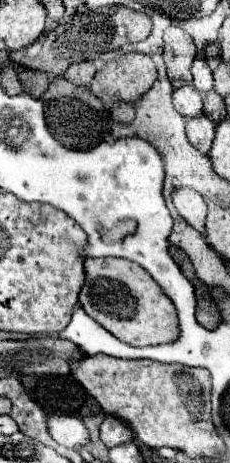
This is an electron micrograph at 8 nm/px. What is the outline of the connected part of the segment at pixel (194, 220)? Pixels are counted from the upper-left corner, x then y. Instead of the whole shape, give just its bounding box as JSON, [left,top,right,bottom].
[172,188,208,232]

